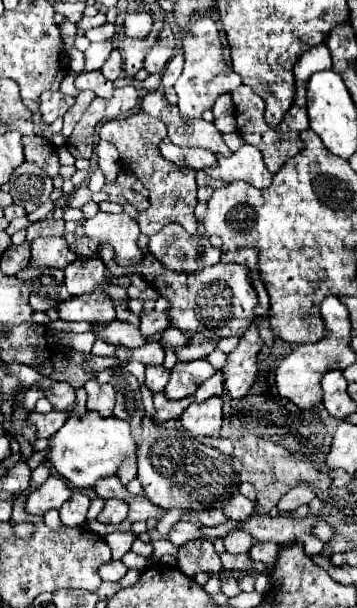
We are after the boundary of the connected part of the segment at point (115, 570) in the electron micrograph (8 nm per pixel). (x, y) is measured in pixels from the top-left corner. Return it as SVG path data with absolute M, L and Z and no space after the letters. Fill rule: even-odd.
M109 561L109 563L99 567L99 575L101 575L103 581L113 581L115 583L115 581L123 579L125 573L127 573L127 567L121 561Z

